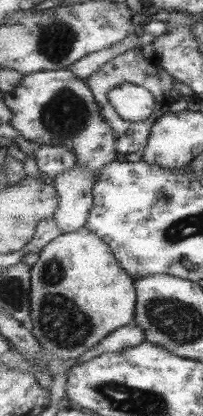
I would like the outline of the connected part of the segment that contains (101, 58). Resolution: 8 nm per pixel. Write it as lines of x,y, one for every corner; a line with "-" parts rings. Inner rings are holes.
140,34
132,35
132,37
127,37
108,49
102,49
102,51
87,55
81,61
70,65
68,69
76,74
77,77
87,80
91,76
94,76
94,73
97,73
102,66
113,62
122,53
132,51
132,49
138,49
138,47
140,47

